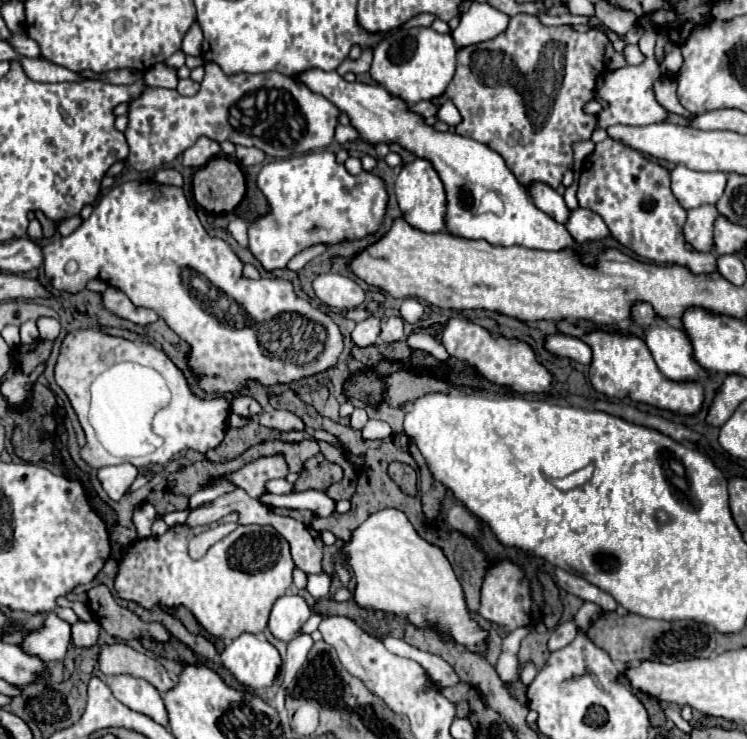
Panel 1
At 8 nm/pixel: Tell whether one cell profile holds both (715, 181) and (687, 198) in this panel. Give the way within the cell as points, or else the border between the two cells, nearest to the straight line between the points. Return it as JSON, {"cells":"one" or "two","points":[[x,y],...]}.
{"cells":"one","points":[[701,192]]}

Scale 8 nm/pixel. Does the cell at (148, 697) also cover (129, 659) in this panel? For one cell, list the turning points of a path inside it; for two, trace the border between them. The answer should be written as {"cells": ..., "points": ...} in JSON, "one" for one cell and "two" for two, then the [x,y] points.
{"cells":"two","points":[[104,677],[114,674],[131,674],[132,676],[148,680],[152,686],[158,689],[160,694],[163,694]]}

